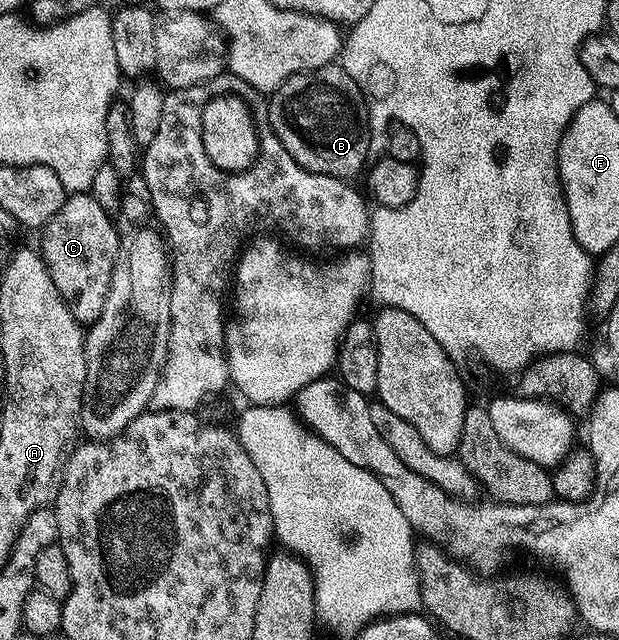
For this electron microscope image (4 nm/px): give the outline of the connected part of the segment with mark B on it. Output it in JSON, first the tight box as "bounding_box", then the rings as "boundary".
{"bounding_box":[267,64,370,179],"boundary":[[[340,64],[291,75],[273,90],[268,101],[267,123],[295,163],[312,173],[342,179],[353,179],[361,168],[366,168],[370,160],[369,105],[355,79]]]}

